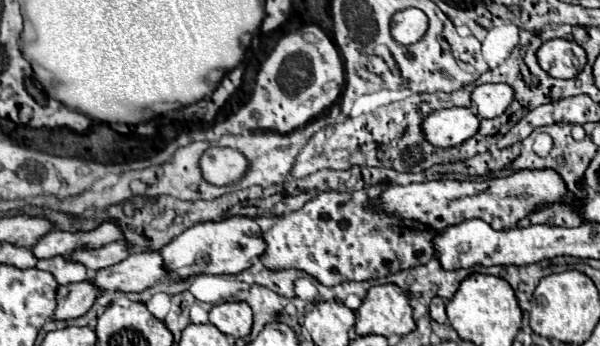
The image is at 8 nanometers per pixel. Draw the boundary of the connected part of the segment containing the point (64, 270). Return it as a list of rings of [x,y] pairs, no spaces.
[[[64,257],[40,259],[36,267],[42,269],[42,271],[52,273],[54,279],[56,279],[60,285],[70,285],[70,283],[78,283],[78,281],[84,281],[84,279],[86,279],[86,267],[80,265],[80,263],[66,261]]]

